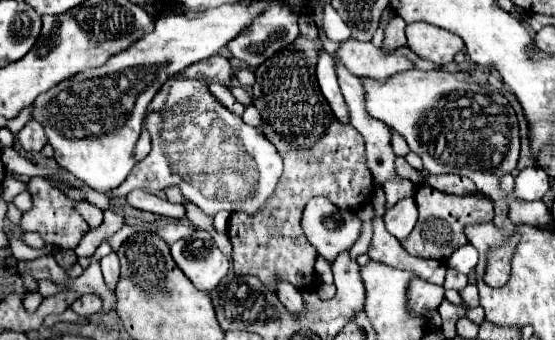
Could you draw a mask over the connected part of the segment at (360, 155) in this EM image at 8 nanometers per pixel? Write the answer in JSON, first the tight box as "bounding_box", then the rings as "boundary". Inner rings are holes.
{"bounding_box":[227,35,375,291],"boundary":[[[299,35],[293,45],[277,51],[255,69],[253,105],[263,117],[259,131],[277,147],[285,171],[273,197],[257,213],[231,213],[227,233],[233,245],[235,273],[255,275],[269,289],[275,289],[277,279],[285,279],[301,291],[313,291],[317,285],[313,269],[317,253],[301,231],[301,213],[309,199],[323,195],[339,209],[357,211],[375,191],[371,171],[365,165],[365,139],[353,125],[341,125],[333,117],[317,85],[317,49],[323,49],[321,39],[309,41]]]}

